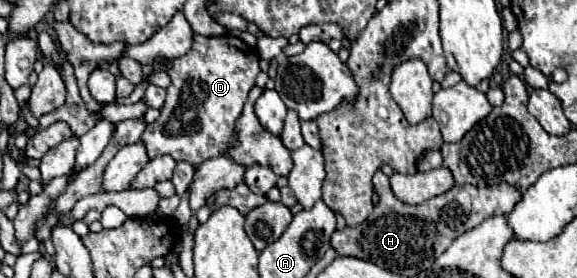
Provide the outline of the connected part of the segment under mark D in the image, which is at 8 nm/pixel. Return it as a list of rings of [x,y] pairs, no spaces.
[[[195,34],[191,52],[169,62],[171,86],[167,88],[167,100],[161,108],[161,116],[143,130],[141,142],[145,144],[149,158],[169,154],[175,160],[187,160],[193,166],[199,166],[237,144],[233,138],[235,120],[243,110],[249,90],[255,86],[259,54],[233,34],[219,38]]]

